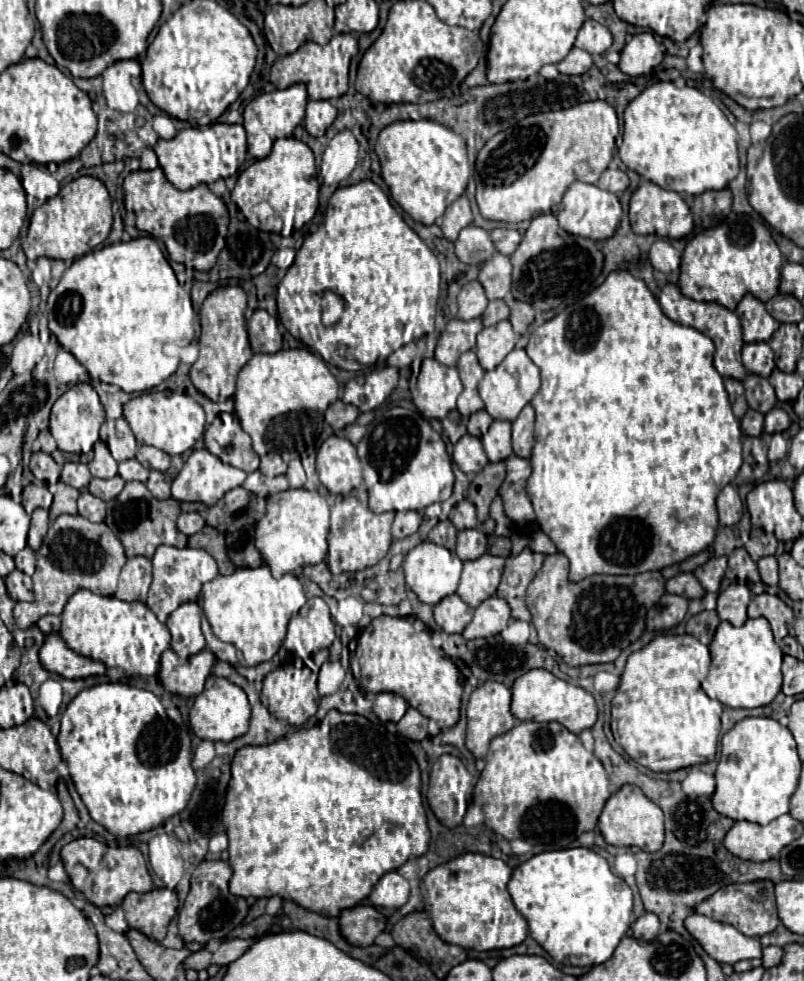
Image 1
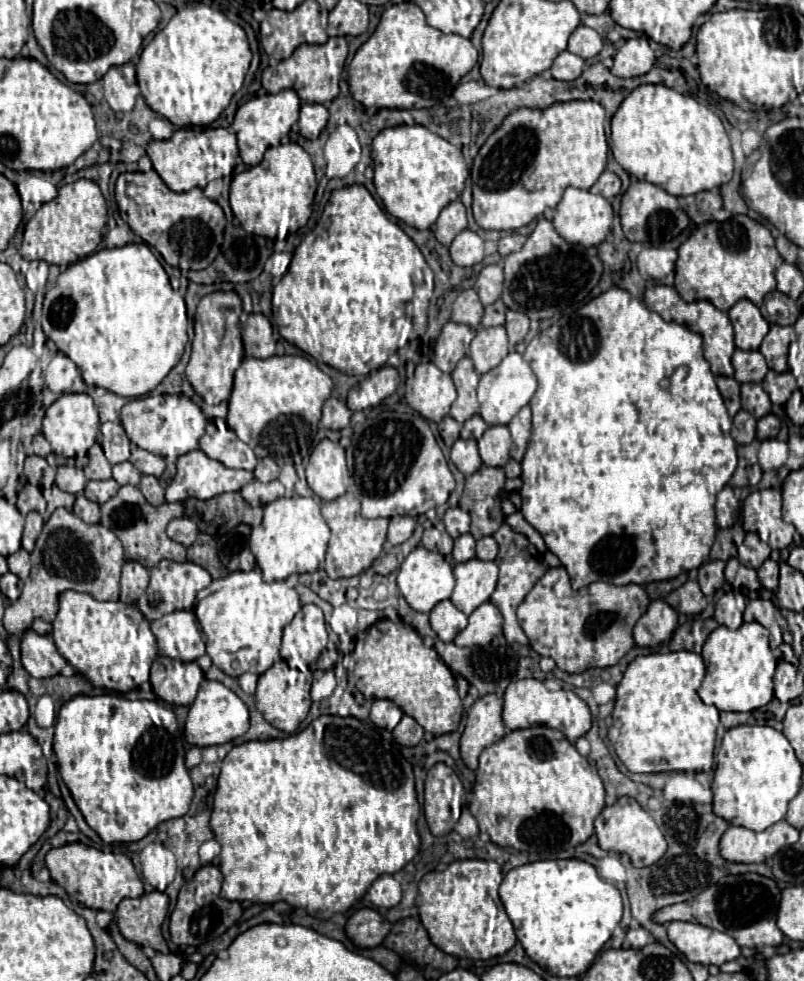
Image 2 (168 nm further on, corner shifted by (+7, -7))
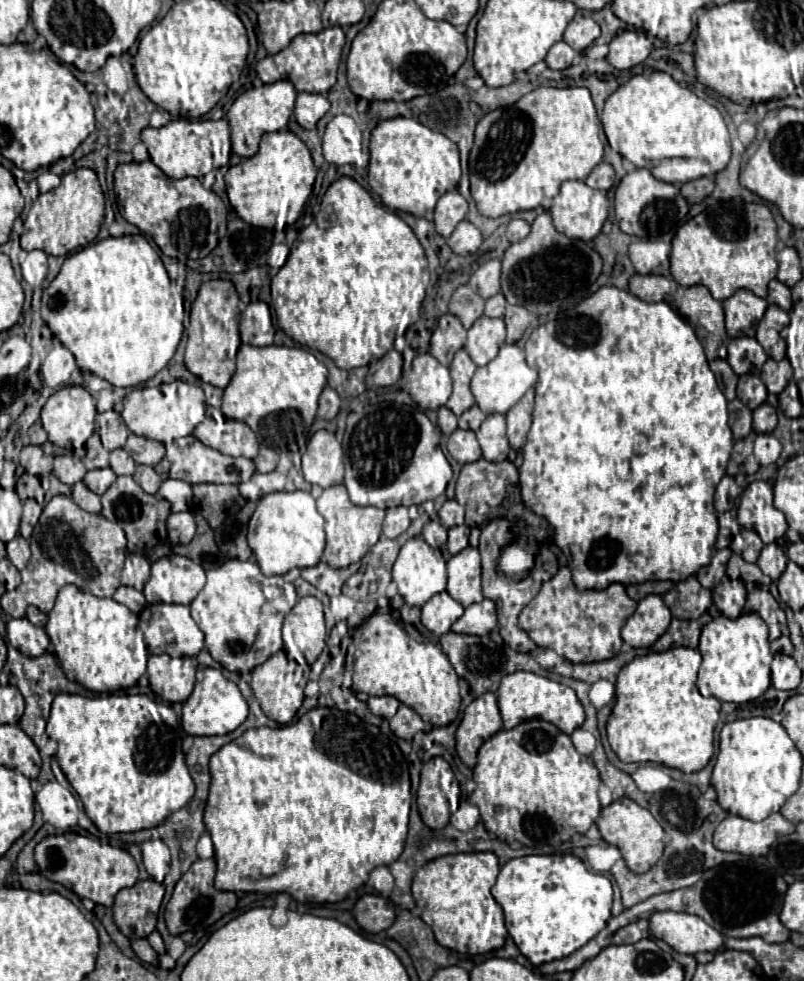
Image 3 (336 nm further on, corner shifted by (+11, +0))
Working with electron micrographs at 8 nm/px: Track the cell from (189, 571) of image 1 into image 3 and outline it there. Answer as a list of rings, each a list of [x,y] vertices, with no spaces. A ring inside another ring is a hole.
[[[165,555],[151,563],[151,577],[143,587],[147,603],[189,605],[205,585],[205,569],[183,555]]]

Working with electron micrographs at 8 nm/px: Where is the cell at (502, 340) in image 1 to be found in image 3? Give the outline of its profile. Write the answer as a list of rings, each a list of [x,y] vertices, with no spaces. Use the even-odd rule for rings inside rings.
[[[479,317],[469,329],[465,351],[475,365],[487,365],[505,343],[505,323],[503,319]]]

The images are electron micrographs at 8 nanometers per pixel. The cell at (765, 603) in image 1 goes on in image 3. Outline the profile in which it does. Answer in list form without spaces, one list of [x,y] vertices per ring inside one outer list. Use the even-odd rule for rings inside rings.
[[[755,589],[747,595],[744,612],[753,612],[763,617],[763,621],[769,627],[769,639],[775,641],[777,637],[781,637],[781,607],[775,601],[775,597],[765,591],[765,589]]]

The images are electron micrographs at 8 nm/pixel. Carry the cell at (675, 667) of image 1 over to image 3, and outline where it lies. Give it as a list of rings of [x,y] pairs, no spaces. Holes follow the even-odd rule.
[[[689,647],[635,657],[621,667],[615,681],[615,705],[607,719],[607,739],[625,763],[653,761],[683,773],[701,771],[713,757],[713,731],[721,703],[703,697],[695,685],[701,654]]]

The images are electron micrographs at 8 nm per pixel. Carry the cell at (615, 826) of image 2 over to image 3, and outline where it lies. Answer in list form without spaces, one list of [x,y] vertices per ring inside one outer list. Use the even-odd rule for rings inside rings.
[[[621,797],[621,799],[613,801],[611,805],[603,807],[601,815],[597,819],[597,827],[599,827],[603,841],[619,847],[627,867],[633,873],[645,873],[663,853],[663,847],[665,847],[663,845],[663,827],[657,823],[657,819],[647,809],[643,809],[629,797]]]

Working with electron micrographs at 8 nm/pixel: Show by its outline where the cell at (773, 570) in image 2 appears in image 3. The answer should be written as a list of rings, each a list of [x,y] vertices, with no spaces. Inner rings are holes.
[[[769,543],[763,547],[763,551],[757,559],[757,565],[765,575],[769,575],[773,581],[777,581],[787,565],[787,555],[783,553],[783,549],[777,543]]]

